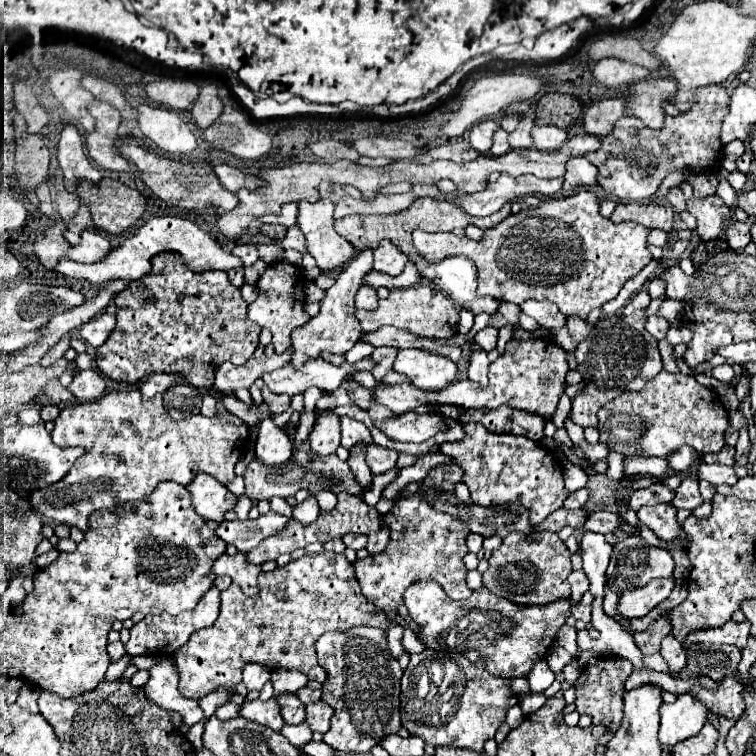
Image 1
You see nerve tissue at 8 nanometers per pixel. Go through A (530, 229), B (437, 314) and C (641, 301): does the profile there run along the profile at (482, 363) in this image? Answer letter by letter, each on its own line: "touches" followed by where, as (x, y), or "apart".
A: apart
B: apart
C: apart

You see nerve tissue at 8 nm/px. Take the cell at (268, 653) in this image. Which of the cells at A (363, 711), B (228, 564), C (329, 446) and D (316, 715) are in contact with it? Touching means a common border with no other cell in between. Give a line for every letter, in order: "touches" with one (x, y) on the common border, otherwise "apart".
A: touches (348, 629)
B: touches (244, 592)
C: apart
D: apart

